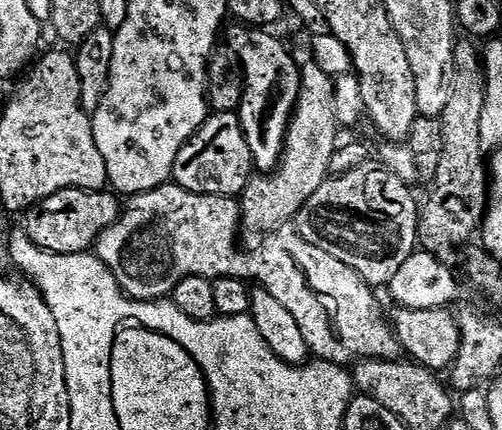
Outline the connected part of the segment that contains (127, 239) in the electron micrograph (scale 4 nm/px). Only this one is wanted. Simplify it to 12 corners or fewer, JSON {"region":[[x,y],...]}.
{"region":[[170,181],[95,254],[130,299],[265,287],[318,360],[402,354],[374,288],[293,225],[237,247],[236,198]]}

